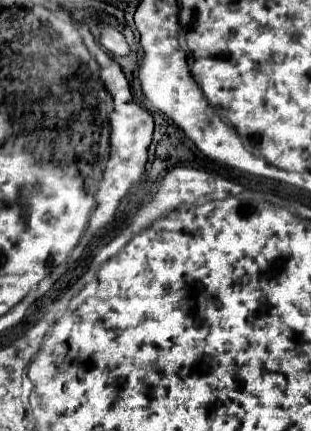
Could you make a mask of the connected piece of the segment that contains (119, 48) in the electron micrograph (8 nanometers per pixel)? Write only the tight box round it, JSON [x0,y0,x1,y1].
[100,26,130,56]

